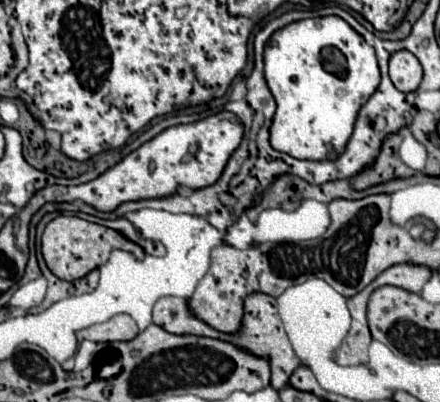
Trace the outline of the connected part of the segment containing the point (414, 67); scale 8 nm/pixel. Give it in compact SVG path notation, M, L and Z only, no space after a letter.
M396 51L390 57L390 79L402 93L412 93L422 81L422 65L410 51Z

